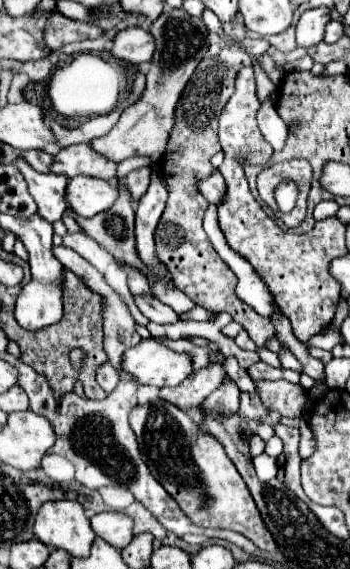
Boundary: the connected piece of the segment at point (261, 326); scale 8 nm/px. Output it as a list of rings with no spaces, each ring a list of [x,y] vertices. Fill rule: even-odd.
[[[227,44],[219,56],[215,58],[203,58],[201,66],[193,72],[189,84],[183,90],[183,96],[177,104],[175,112],[175,128],[169,138],[169,146],[165,152],[165,158],[161,162],[161,172],[169,188],[169,200],[165,206],[165,212],[157,224],[155,230],[155,248],[157,258],[167,266],[171,280],[175,286],[185,292],[197,306],[203,306],[211,312],[229,312],[233,320],[241,322],[251,340],[257,346],[265,346],[267,338],[275,334],[275,328],[269,318],[259,316],[253,308],[245,306],[235,296],[237,276],[221,262],[219,254],[213,250],[205,230],[203,230],[203,212],[207,210],[207,200],[197,190],[197,178],[209,176],[213,172],[211,156],[221,150],[219,146],[219,114],[231,94],[235,92],[235,76],[241,70],[241,66],[249,66],[253,60],[245,52],[243,46]]]

